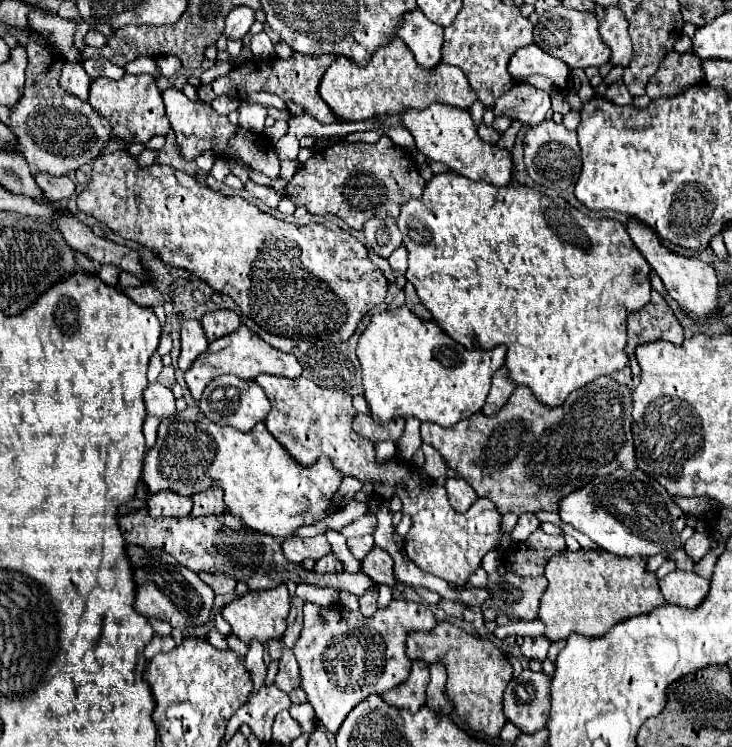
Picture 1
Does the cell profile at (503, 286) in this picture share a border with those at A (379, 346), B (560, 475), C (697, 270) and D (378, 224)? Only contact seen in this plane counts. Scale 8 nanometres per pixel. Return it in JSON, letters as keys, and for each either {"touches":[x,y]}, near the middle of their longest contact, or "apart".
{"A":{"touches":[480,346]},"B":{"touches":[566,397]},"C":{"touches":[637,247]},"D":{"touches":[399,231]}}

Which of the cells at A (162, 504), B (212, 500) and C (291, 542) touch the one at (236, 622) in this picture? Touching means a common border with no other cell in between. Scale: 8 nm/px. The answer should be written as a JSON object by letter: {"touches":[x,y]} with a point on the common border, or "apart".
{"A":"apart","B":"apart","C":"apart"}

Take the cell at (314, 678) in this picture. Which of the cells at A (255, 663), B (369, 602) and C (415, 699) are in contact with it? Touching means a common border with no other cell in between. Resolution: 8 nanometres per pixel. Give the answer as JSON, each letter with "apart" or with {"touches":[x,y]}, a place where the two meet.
{"A":"apart","B":{"touches":[366,615]},"C":{"touches":[402,681]}}

